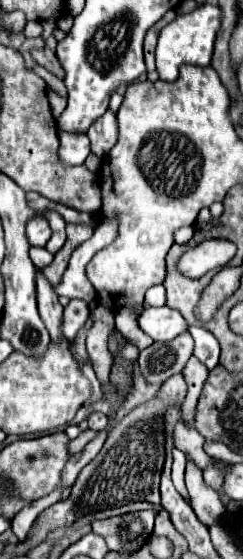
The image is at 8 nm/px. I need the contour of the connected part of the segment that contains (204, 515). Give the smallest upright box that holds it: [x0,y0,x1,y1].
[186,459,226,527]

